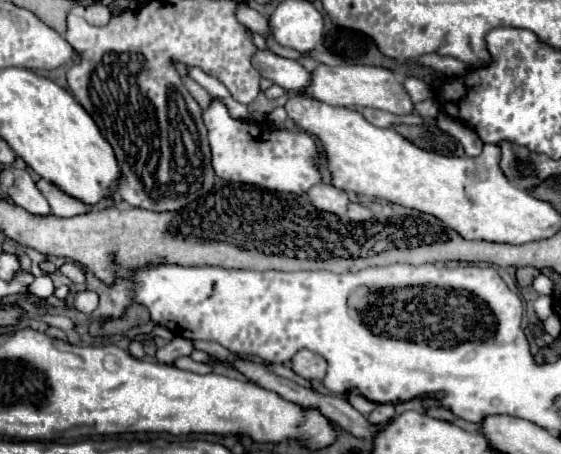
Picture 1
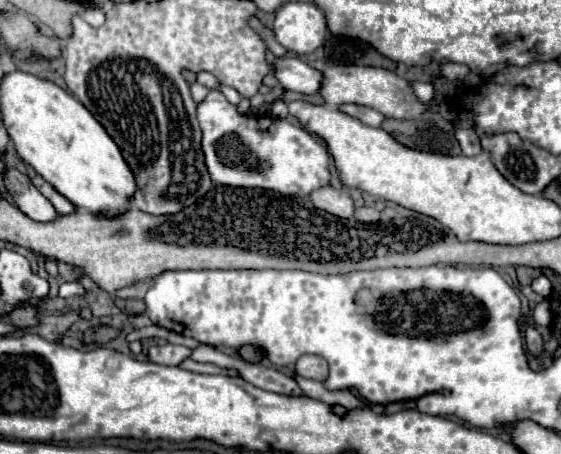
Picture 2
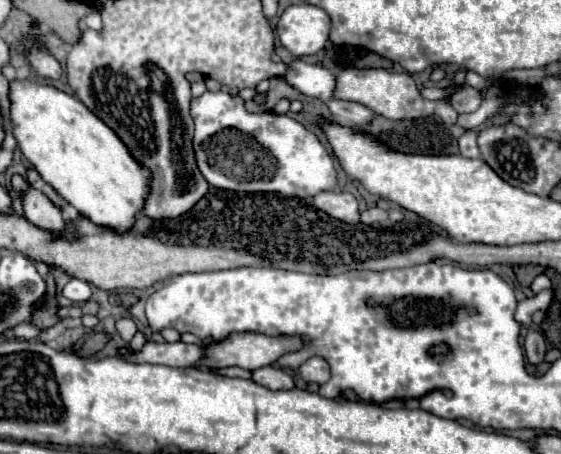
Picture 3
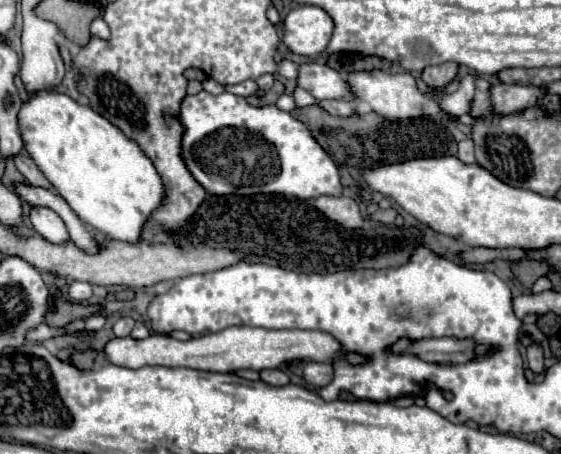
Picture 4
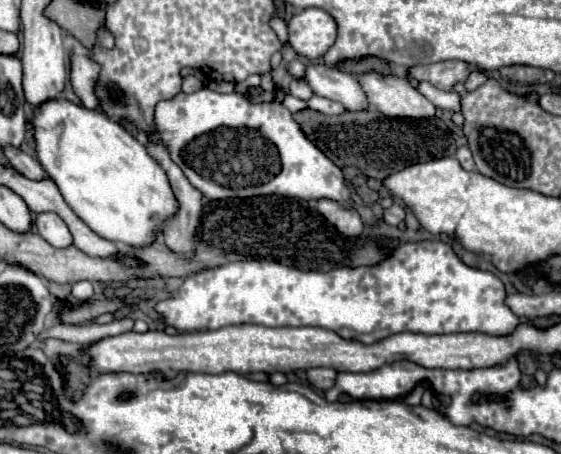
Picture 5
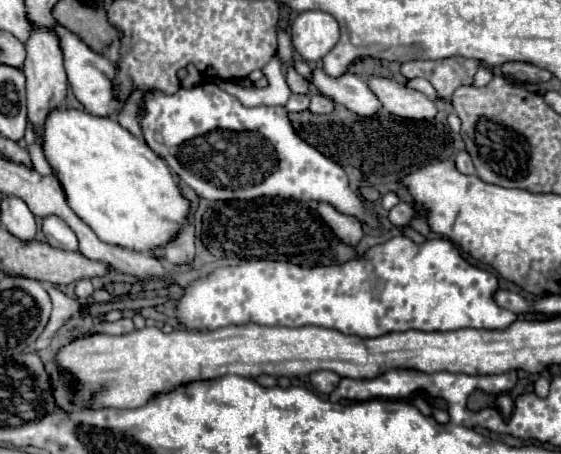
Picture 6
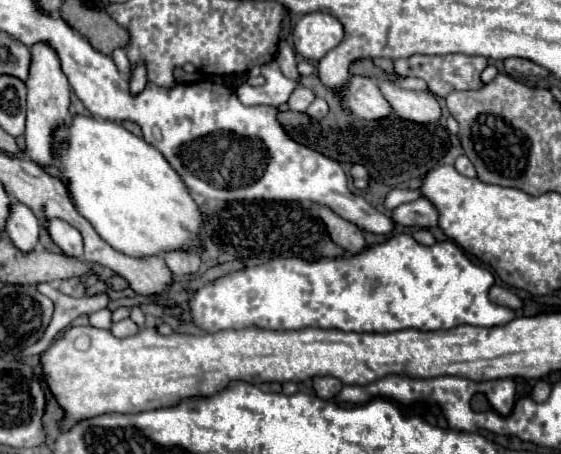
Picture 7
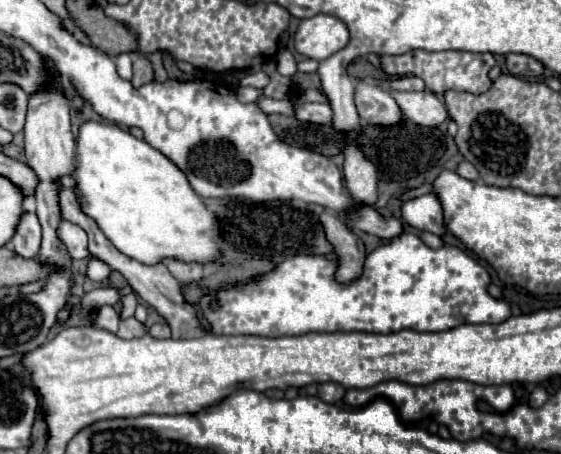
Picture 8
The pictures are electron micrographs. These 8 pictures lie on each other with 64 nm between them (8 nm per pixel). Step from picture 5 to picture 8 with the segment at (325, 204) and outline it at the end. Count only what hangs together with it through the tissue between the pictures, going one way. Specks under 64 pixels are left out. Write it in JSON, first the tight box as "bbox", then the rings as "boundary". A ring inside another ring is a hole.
{"bbox":[320,212,364,284],"boundary":[[[322,212],[320,222],[324,226],[328,242],[334,248],[334,254],[338,256],[336,280],[340,280],[340,284],[352,284],[352,280],[364,272],[364,242],[336,214]]]}

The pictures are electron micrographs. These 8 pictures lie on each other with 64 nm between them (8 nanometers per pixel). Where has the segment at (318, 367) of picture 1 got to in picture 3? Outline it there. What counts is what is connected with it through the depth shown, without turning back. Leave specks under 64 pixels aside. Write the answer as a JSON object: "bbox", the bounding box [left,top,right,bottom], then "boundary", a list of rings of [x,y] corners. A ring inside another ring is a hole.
{"bbox":[300,356,330,384],"boundary":[[[312,356],[300,366],[300,376],[306,382],[316,382],[316,384],[326,384],[330,380],[330,366],[324,358]]]}

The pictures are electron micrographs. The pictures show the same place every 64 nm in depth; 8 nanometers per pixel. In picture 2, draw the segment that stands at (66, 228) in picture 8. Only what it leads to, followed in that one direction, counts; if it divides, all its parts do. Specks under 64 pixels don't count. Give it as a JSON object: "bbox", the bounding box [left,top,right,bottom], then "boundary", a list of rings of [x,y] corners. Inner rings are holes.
{"bbox":[4,170,58,222],"boundary":[[[6,170],[4,174],[4,184],[6,190],[12,194],[12,198],[16,200],[18,208],[32,220],[36,222],[48,222],[48,220],[56,220],[58,212],[56,208],[52,208],[50,200],[44,198],[30,182],[30,178],[18,170]]]}

